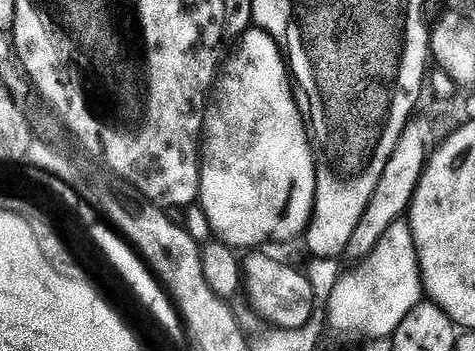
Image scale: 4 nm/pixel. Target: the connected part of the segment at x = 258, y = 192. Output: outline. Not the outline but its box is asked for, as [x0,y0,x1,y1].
[198,29,315,248]

